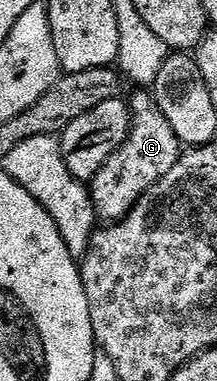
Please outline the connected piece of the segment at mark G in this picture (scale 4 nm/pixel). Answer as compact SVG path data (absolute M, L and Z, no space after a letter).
M135 90L129 96L131 106L131 130L127 141L116 150L105 166L89 182L91 200L95 203L95 215L100 221L124 220L152 186L161 182L179 160L181 143L174 133L169 119L161 112L154 95L147 90Z

